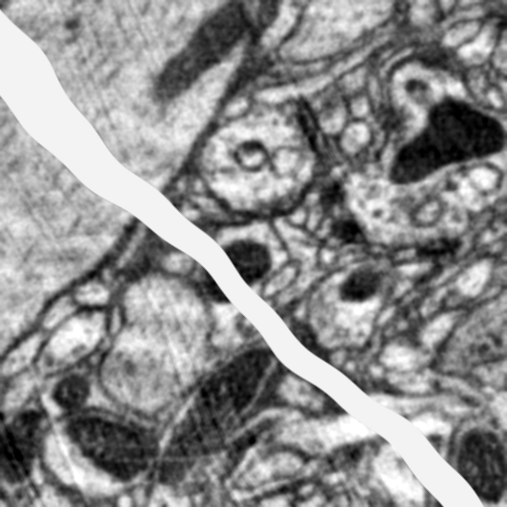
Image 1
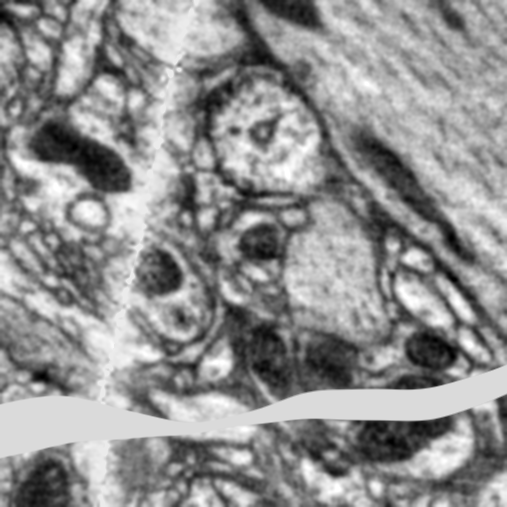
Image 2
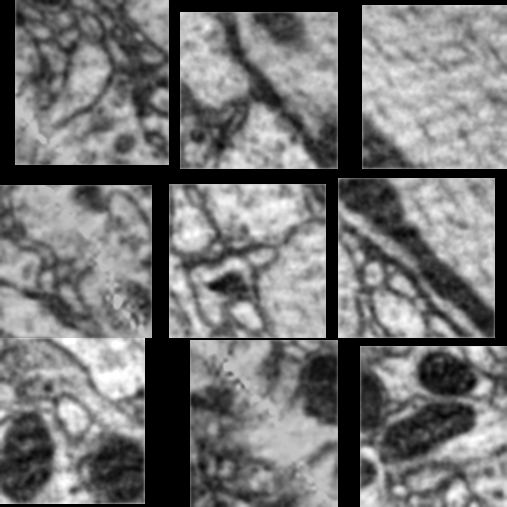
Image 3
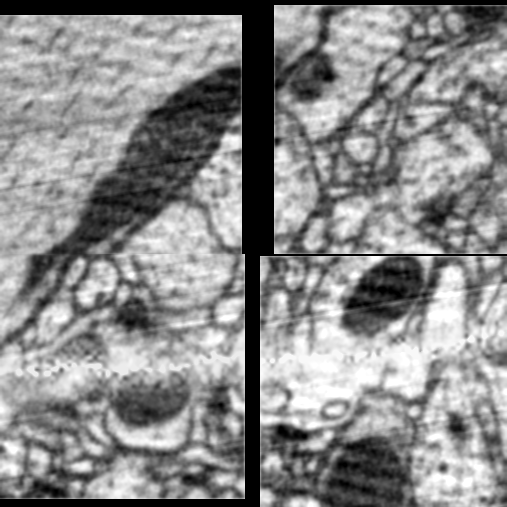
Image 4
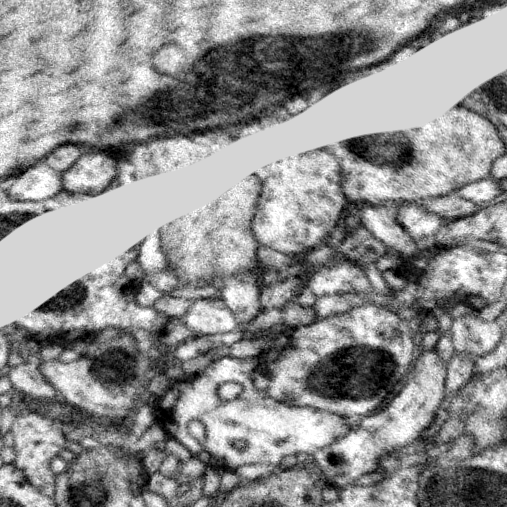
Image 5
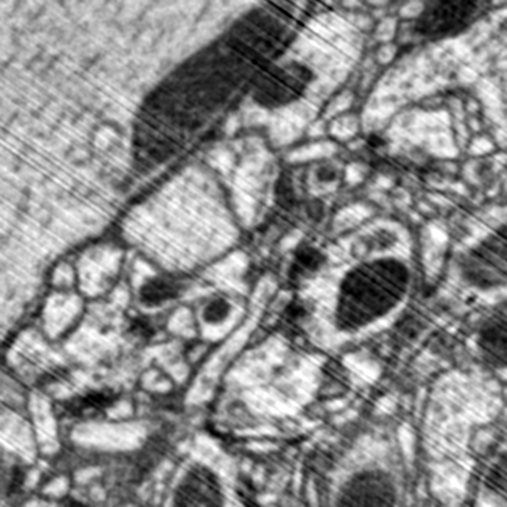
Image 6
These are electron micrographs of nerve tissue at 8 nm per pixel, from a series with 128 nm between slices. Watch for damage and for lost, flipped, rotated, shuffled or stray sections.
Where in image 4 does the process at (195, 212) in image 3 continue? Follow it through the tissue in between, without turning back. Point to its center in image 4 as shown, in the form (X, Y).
(313, 237)

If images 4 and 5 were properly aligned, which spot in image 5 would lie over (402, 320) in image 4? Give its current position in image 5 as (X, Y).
(356, 403)

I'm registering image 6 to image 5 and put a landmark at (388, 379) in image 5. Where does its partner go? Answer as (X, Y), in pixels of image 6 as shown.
(401, 278)

